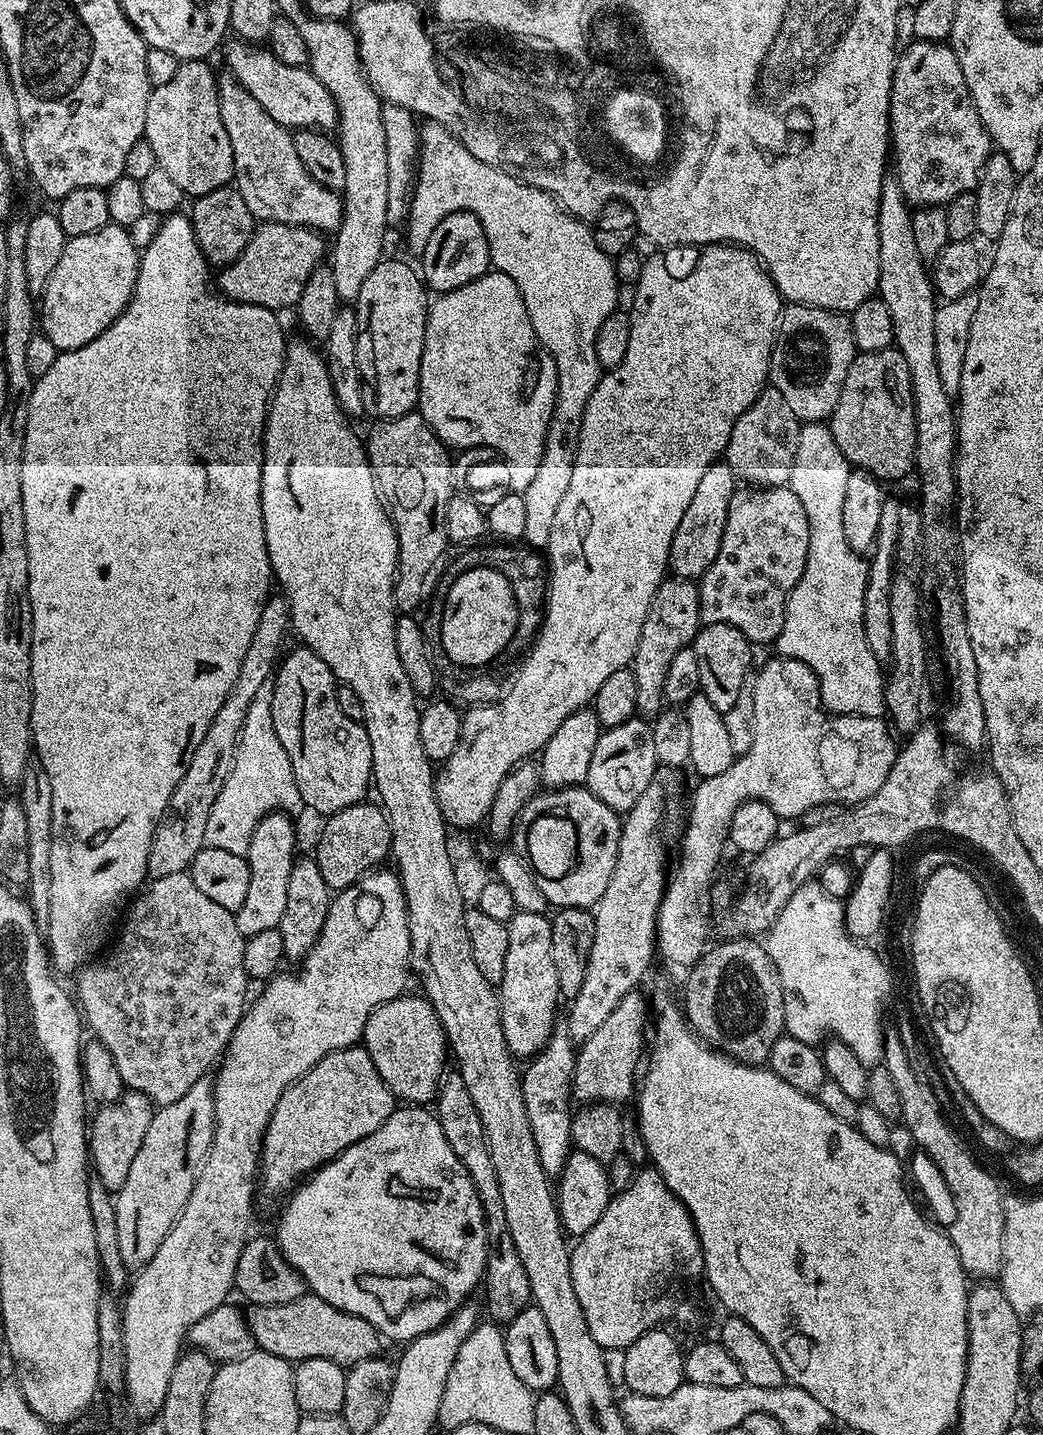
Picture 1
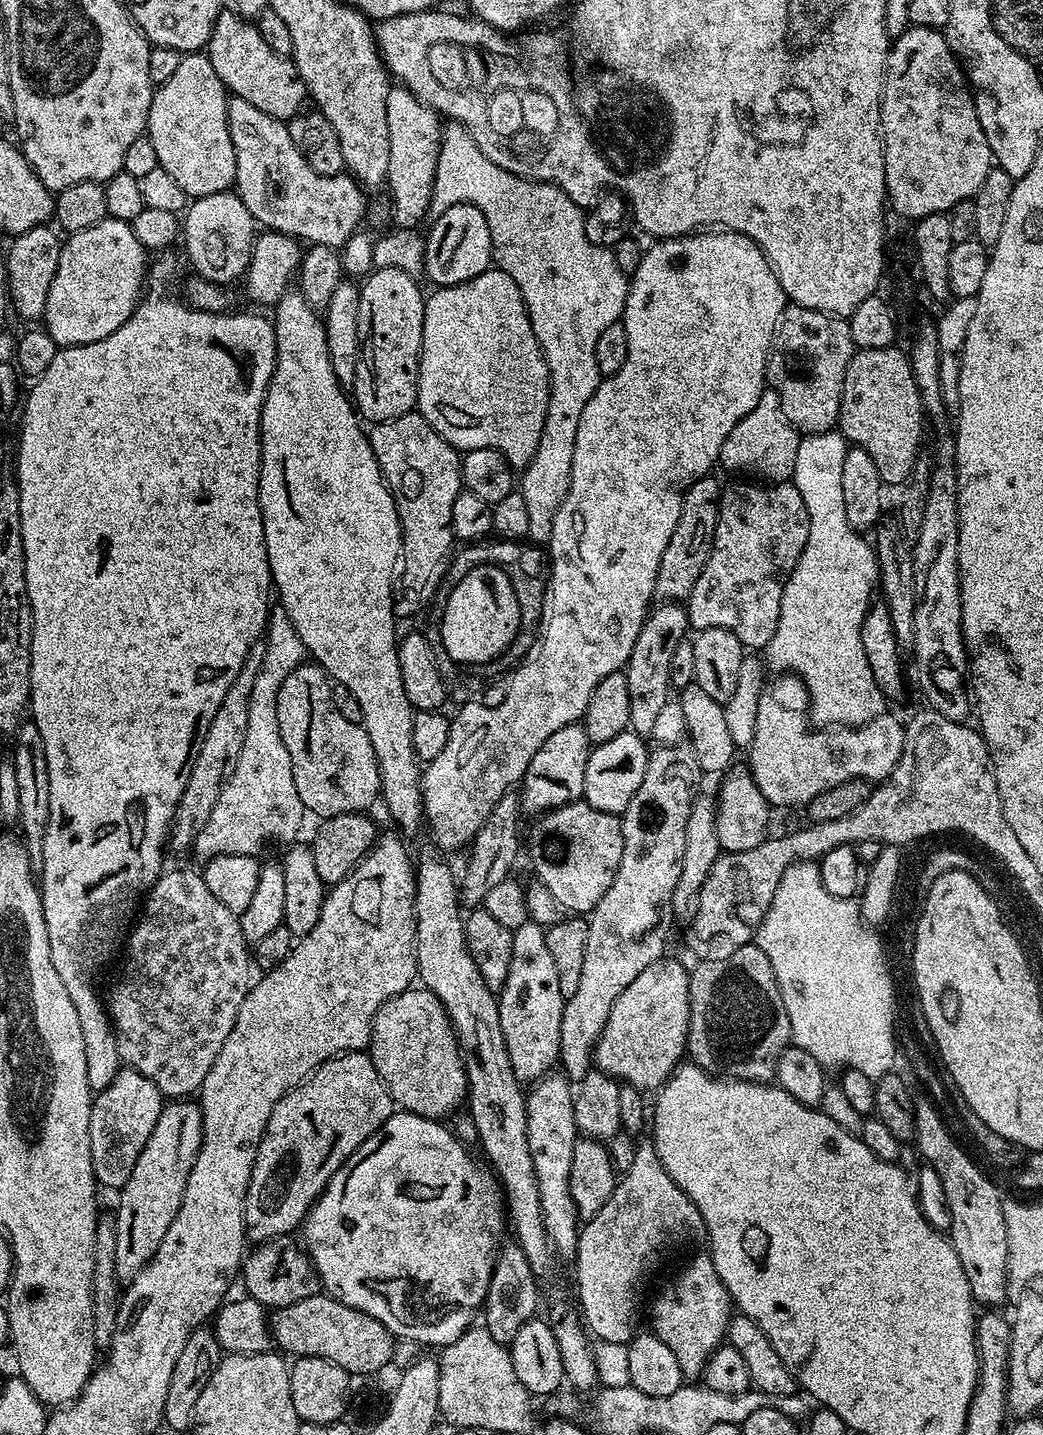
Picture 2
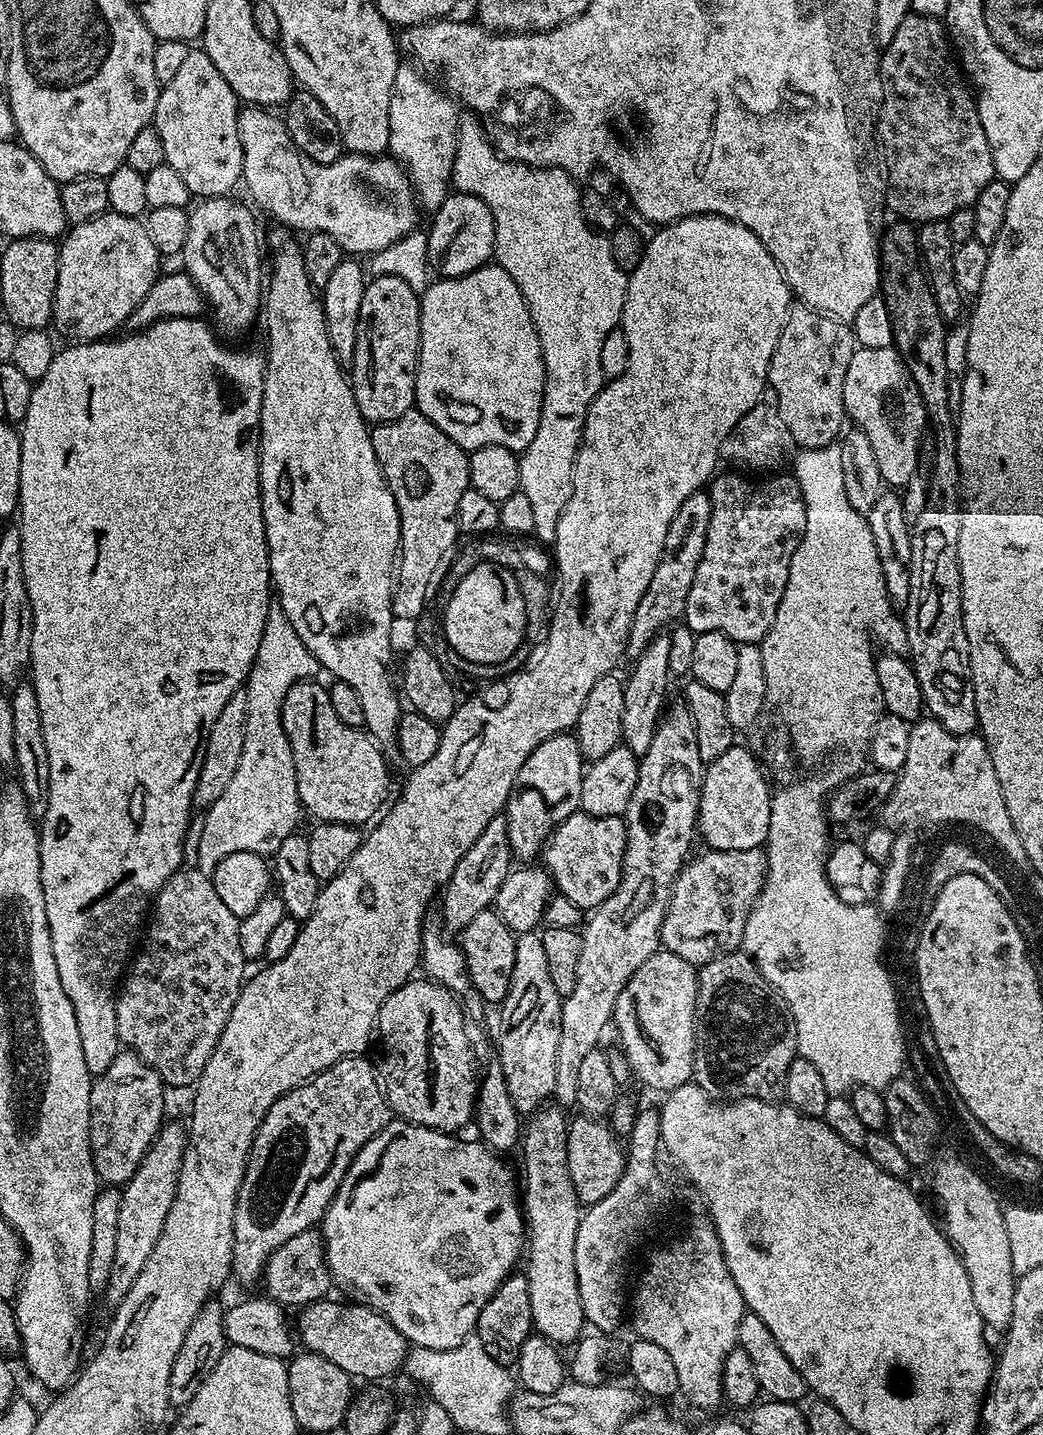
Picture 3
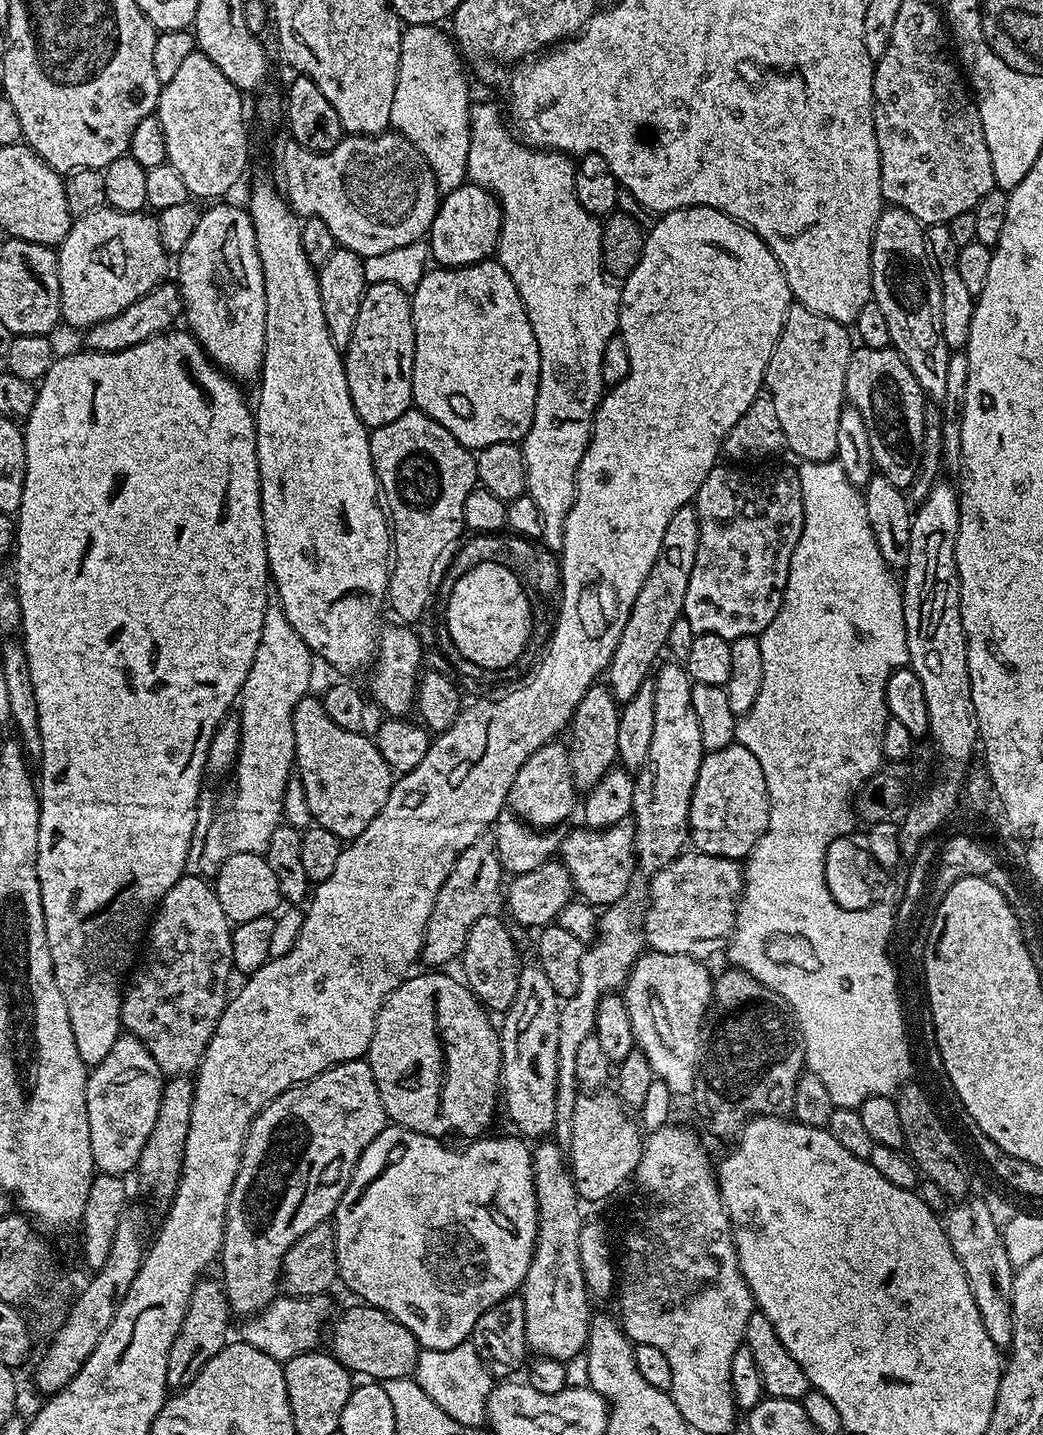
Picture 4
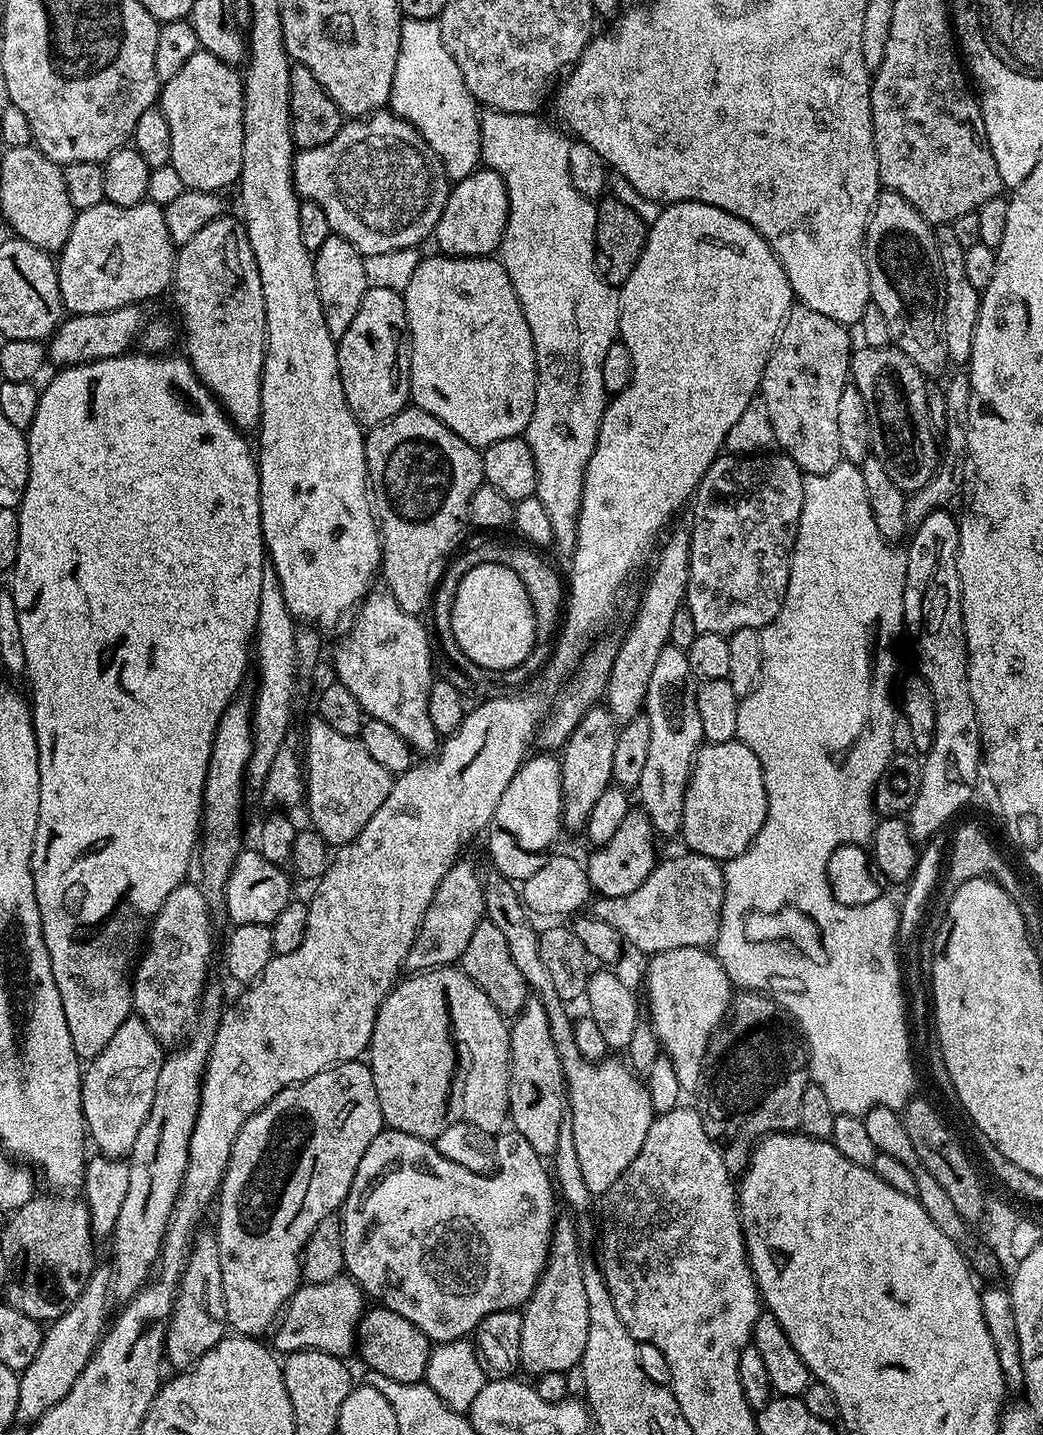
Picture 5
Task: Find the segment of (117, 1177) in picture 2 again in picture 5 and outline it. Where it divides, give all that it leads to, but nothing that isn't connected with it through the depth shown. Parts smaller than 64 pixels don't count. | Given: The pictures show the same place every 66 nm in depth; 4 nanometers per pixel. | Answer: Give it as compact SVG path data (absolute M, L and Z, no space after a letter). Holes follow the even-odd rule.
M133 1014L118 1026L114 1038L106 1042L106 1050L98 1054L92 1060L87 1061L80 1081L80 1093L82 1094L82 1110L84 1111L84 1127L87 1135L96 1143L95 1151L99 1155L115 1158L131 1157L134 1138L138 1138L138 1130L146 1122L146 1114L150 1114L150 1106L154 1104L154 1090L158 1086L158 1074L164 1065L165 1049L150 1034L146 1022L142 1022L139 1016Z

